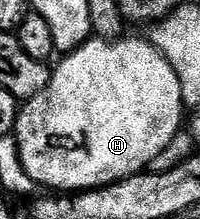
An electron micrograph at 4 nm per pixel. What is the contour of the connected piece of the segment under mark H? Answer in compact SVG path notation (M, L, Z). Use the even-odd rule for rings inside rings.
M129 36L123 37L121 40L103 40L91 37L77 50L65 55L61 59L62 63L58 67L56 65L53 67L50 83L36 97L29 99L21 107L16 127L18 156L22 162L24 172L33 182L37 182L39 187L51 186L54 189L51 191L54 192L81 192L93 190L100 186L108 186L111 182L119 182L121 178L143 173L149 167L146 165L153 158L160 157L169 148L170 141L178 134L178 129L181 126L183 129L184 126L184 118L182 122L182 110L184 111L182 91L178 85L178 77L171 70L169 64L166 63L165 58L158 53L157 49L149 41L146 42L141 42L138 38L129 38Z

